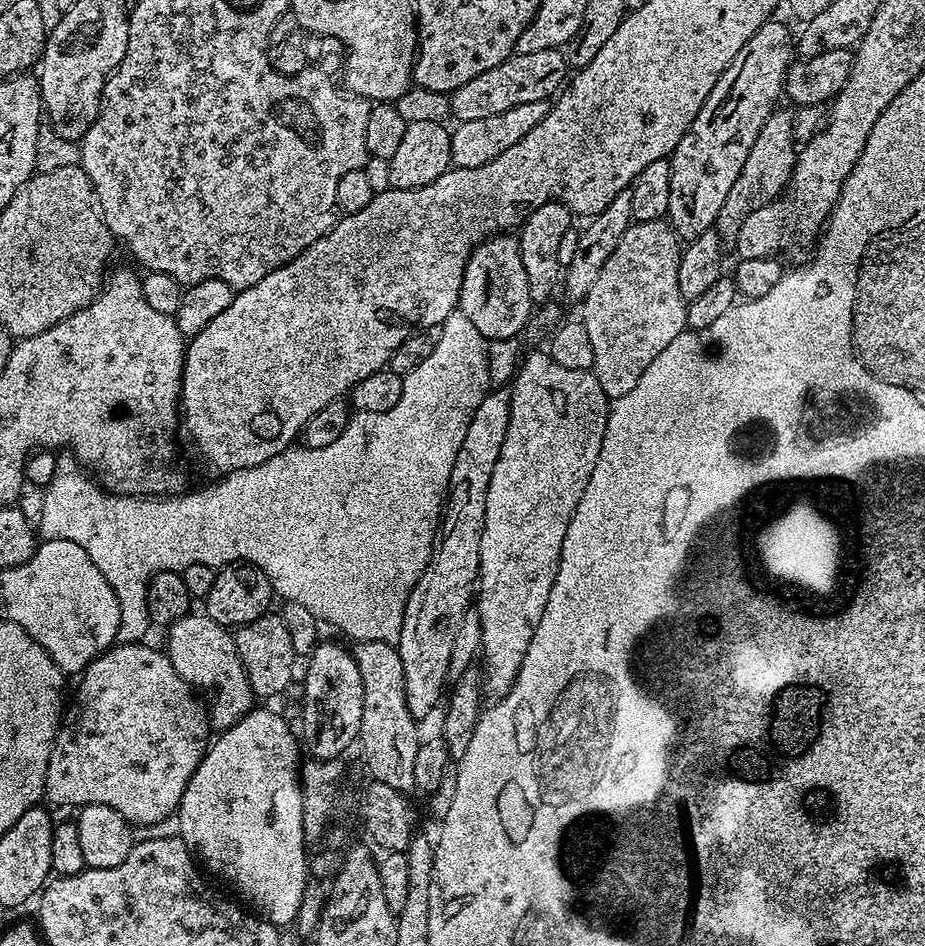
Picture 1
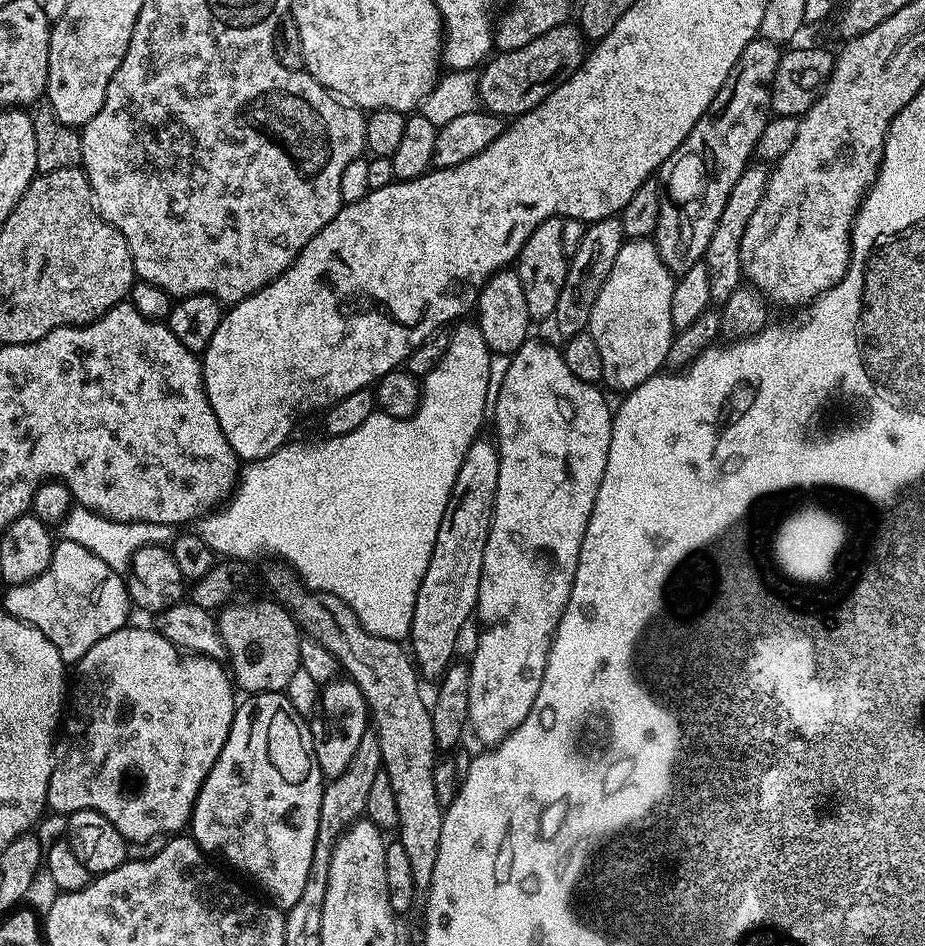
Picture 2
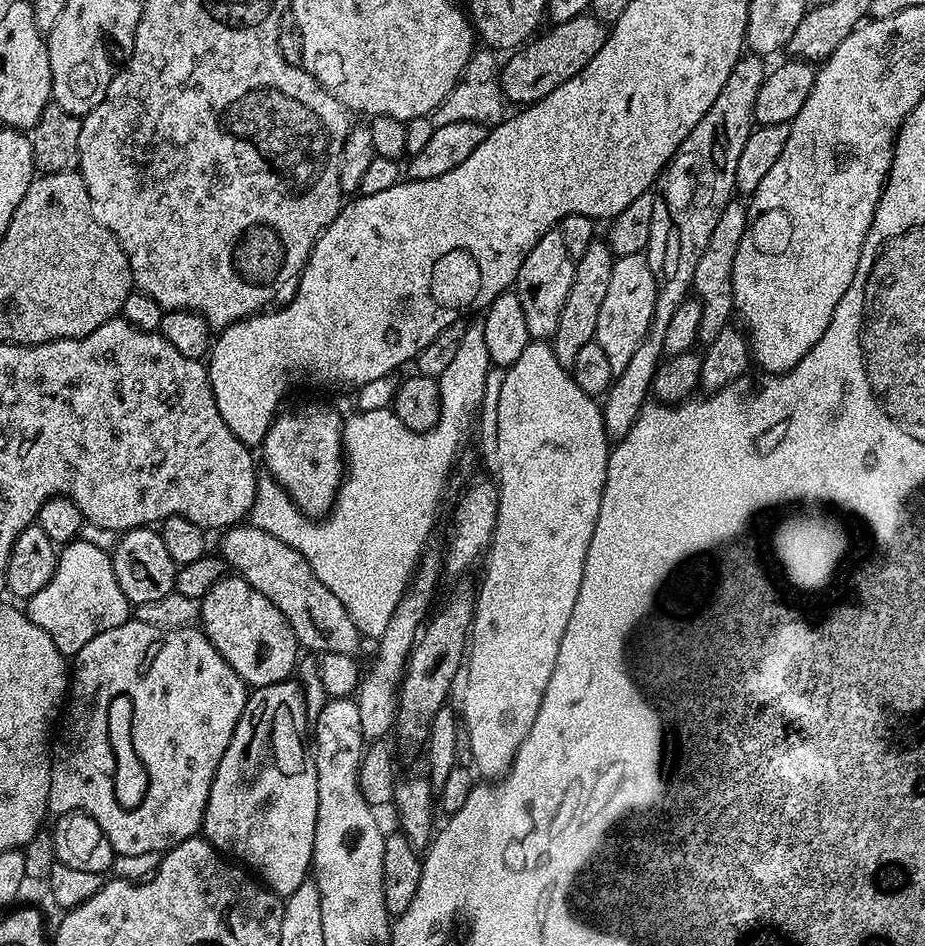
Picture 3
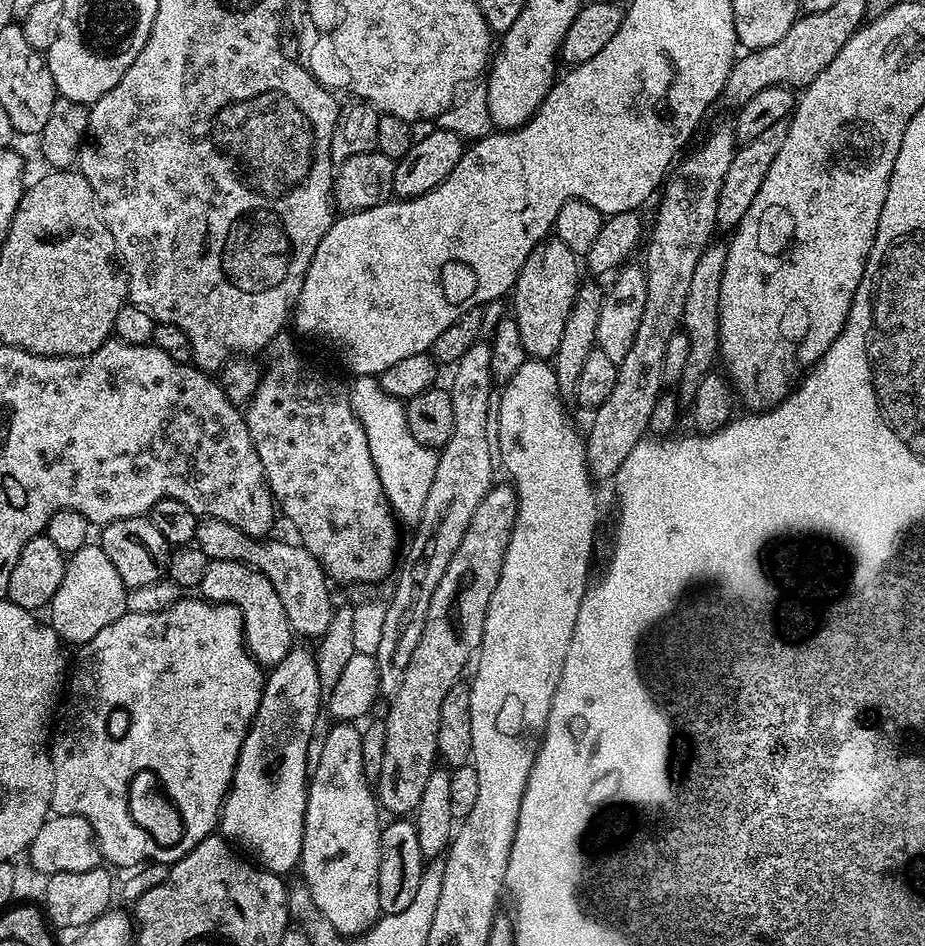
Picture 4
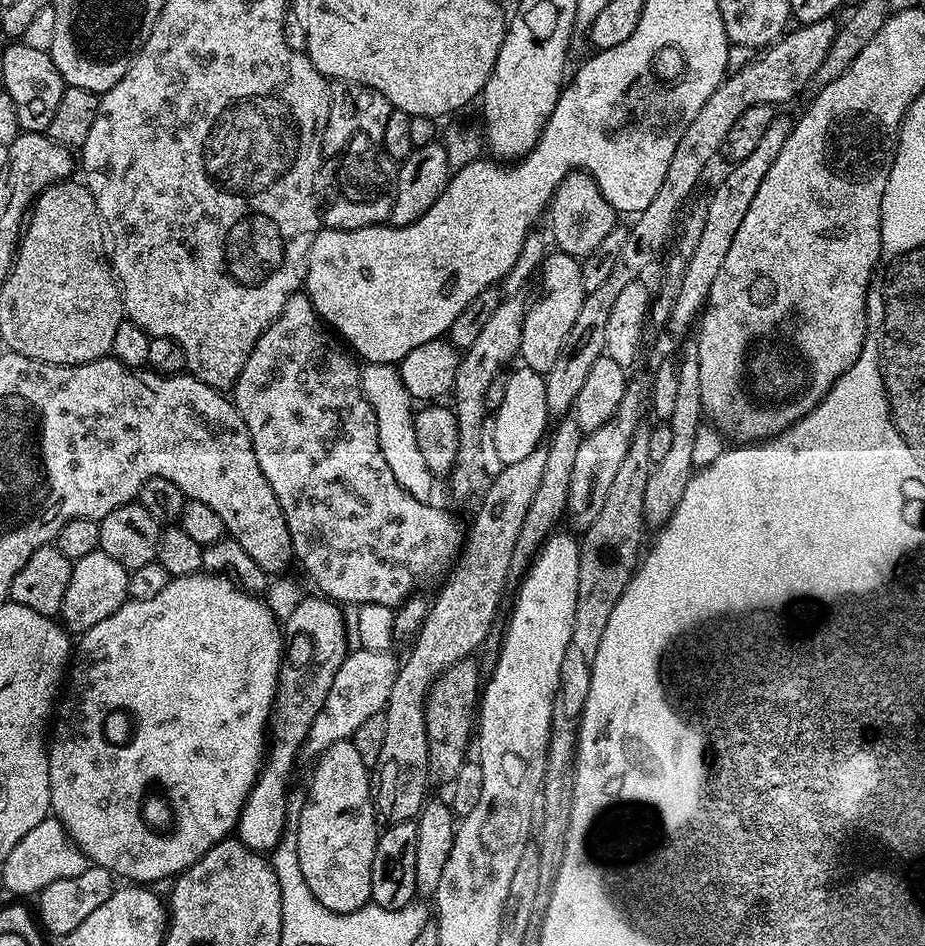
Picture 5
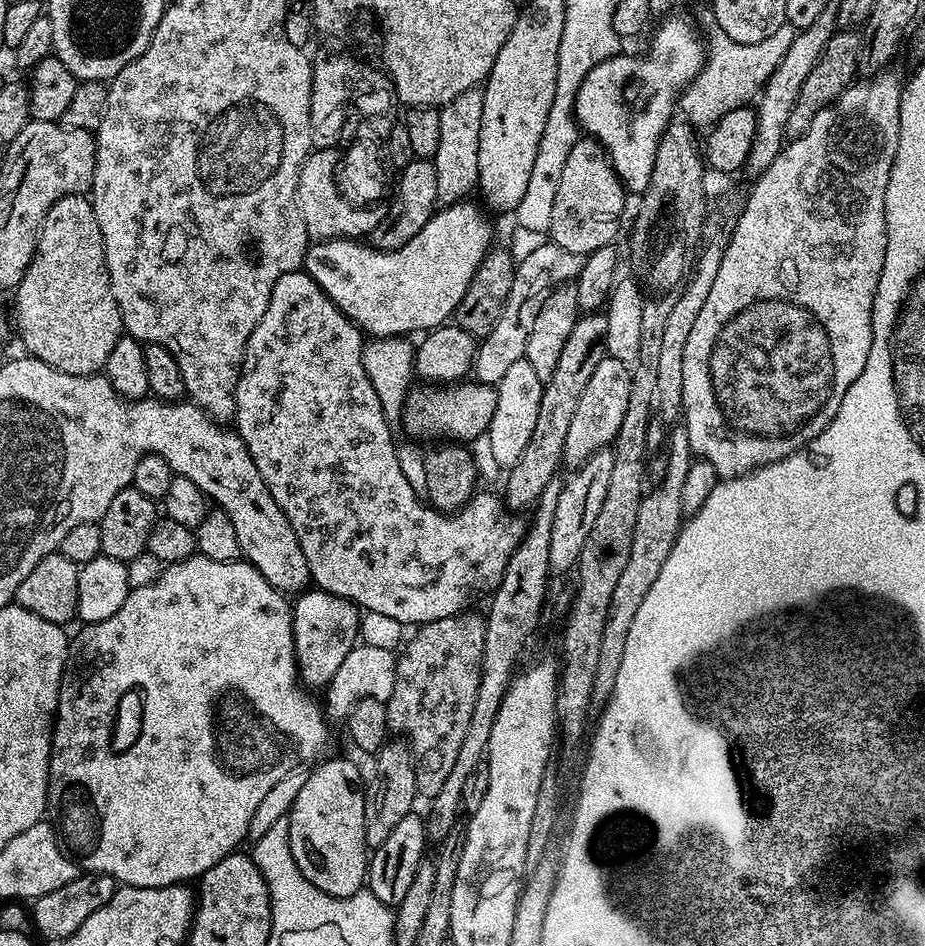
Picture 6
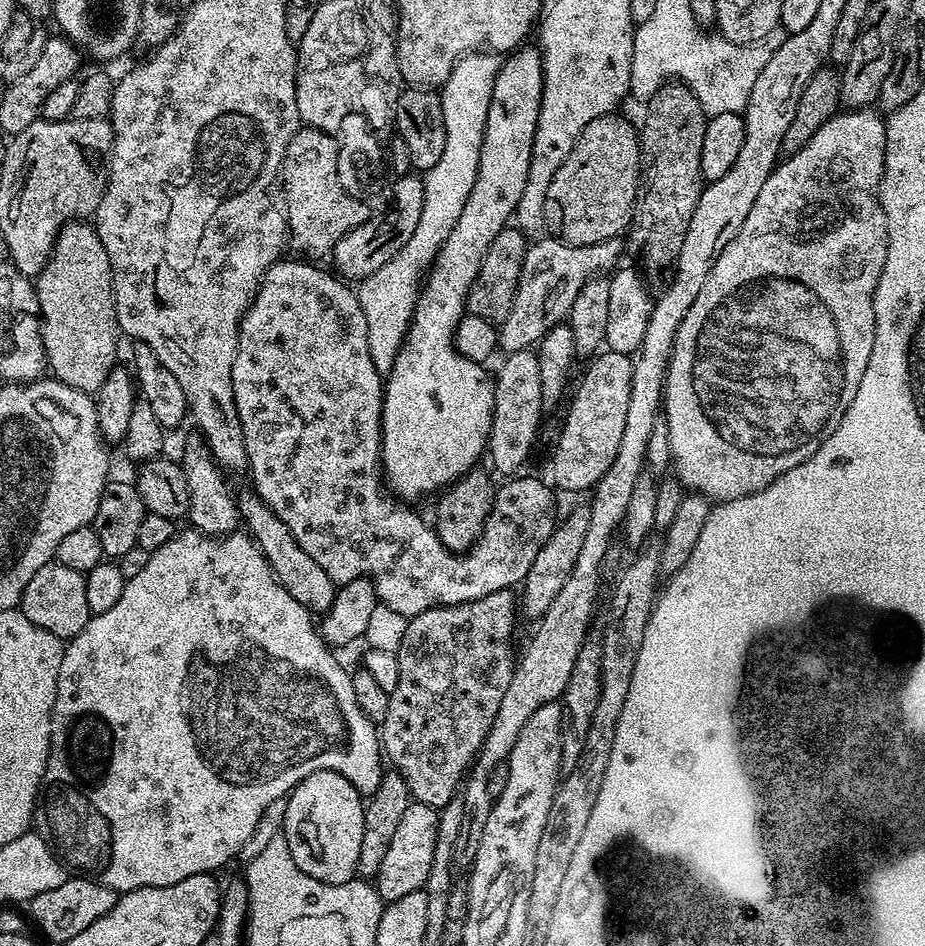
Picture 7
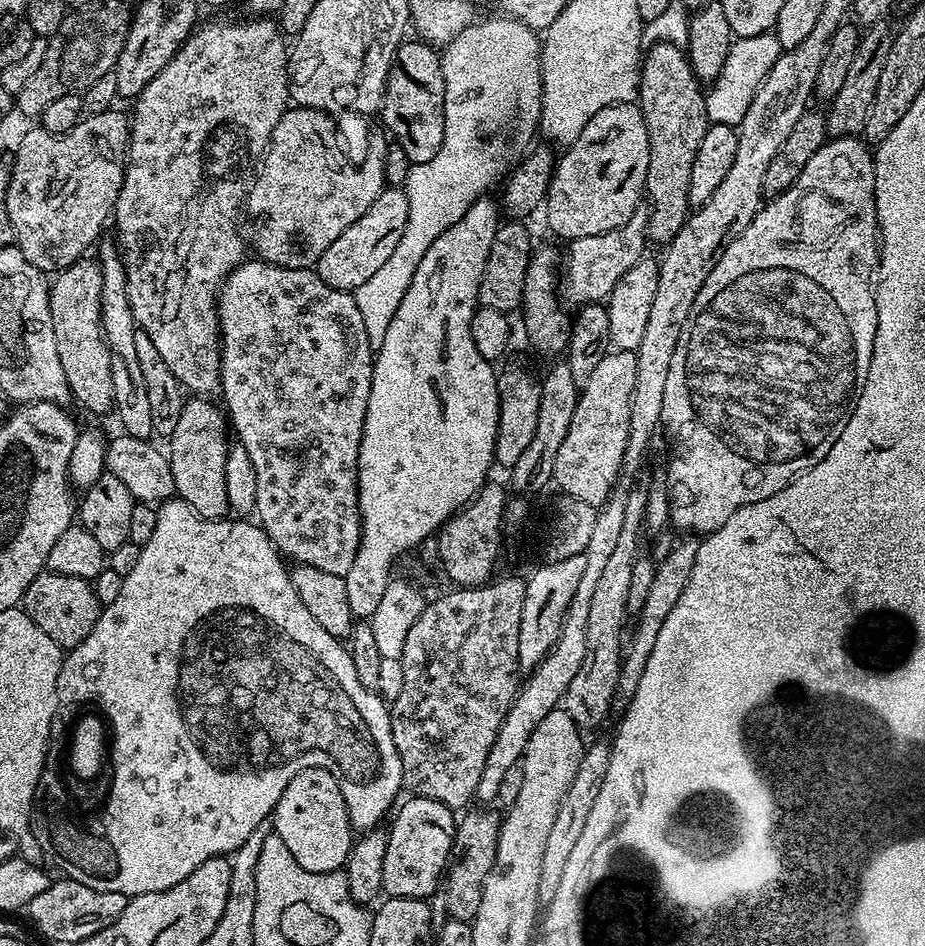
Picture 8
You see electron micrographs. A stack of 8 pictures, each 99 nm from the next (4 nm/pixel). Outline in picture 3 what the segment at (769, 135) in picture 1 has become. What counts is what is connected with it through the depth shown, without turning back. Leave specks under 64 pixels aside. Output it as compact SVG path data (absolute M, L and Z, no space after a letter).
M739 199L729 200L728 205L722 210L718 222L714 225L714 230L710 230L710 242L706 242L706 250L702 250L702 258L698 258L698 266L694 269L691 291L695 299L701 304L701 326L699 333L699 343L708 345L722 334L722 330L729 327L734 316L734 305L732 303L732 275L734 274L734 257L738 255L738 242L742 242L742 234L748 225L748 210L743 203L739 204Z

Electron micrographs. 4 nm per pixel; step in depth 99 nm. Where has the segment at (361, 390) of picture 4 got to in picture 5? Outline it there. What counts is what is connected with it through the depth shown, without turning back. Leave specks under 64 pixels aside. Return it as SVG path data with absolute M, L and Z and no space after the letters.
M369 364L360 368L360 388L364 392L366 402L374 410L374 418L378 422L378 442L382 446L382 458L390 466L394 478L398 478L398 486L406 490L414 498L425 502L431 501L434 477L431 470L418 451L418 442L414 442L414 401L402 386L399 367L395 364Z

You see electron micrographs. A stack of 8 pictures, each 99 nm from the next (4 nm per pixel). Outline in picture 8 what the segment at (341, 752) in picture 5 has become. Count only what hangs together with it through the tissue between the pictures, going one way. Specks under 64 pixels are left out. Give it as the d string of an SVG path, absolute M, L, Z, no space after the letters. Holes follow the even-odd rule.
M307 768L282 790L276 808L271 814L274 835L286 842L286 850L294 854L298 866L311 872L338 872L348 861L354 843L354 829L346 810L346 798L334 778L321 768ZM353 835L353 836L352 836Z

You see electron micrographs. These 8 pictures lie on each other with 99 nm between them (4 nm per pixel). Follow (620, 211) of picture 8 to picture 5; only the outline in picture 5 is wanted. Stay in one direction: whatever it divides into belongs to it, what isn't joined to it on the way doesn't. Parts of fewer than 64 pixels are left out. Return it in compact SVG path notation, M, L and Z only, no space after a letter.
M574 170L556 187L552 195L552 203L546 209L546 220L552 223L552 236L556 239L555 247L568 256L583 258L594 250L598 250L602 238L610 234L610 230L618 227L618 214L606 202L602 190L594 182L594 178L583 170Z

